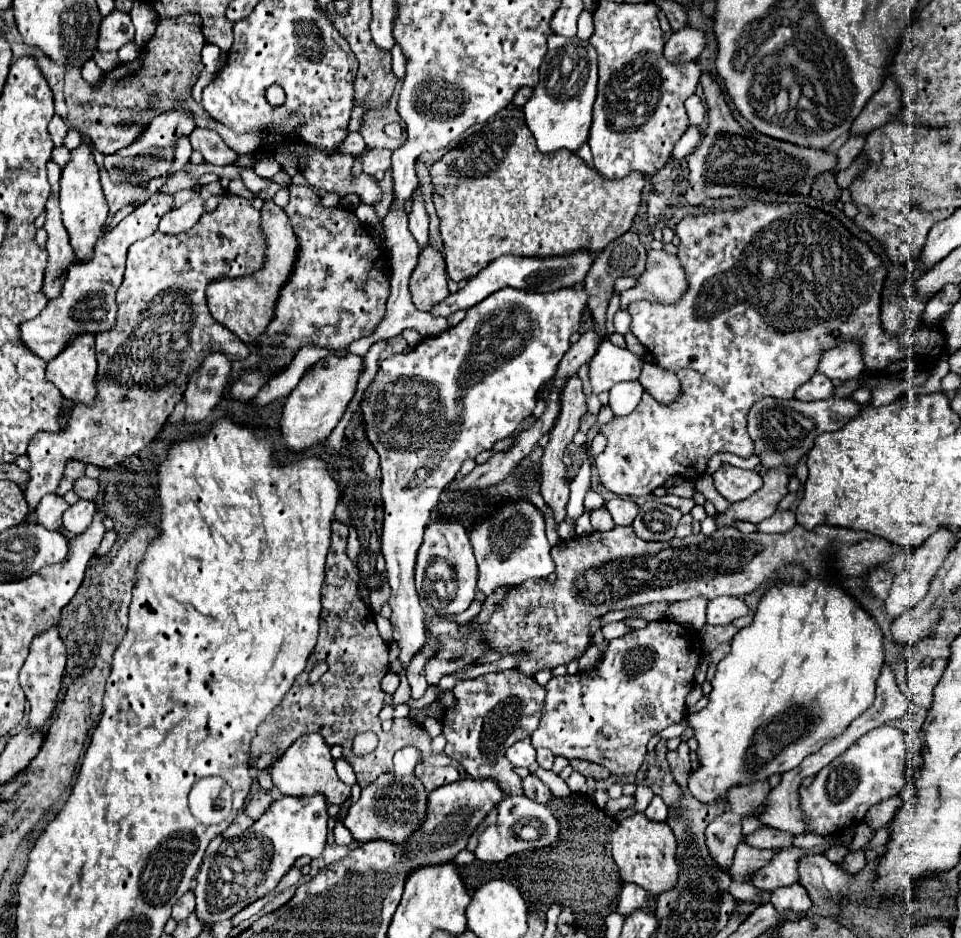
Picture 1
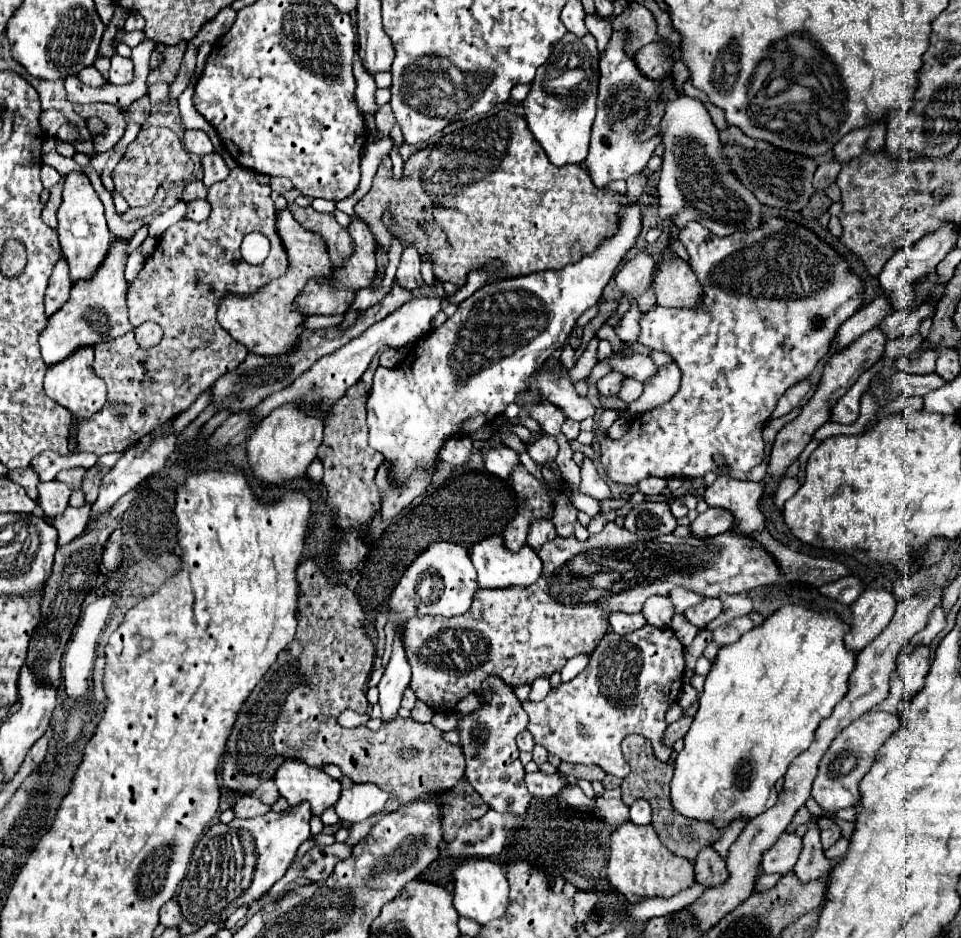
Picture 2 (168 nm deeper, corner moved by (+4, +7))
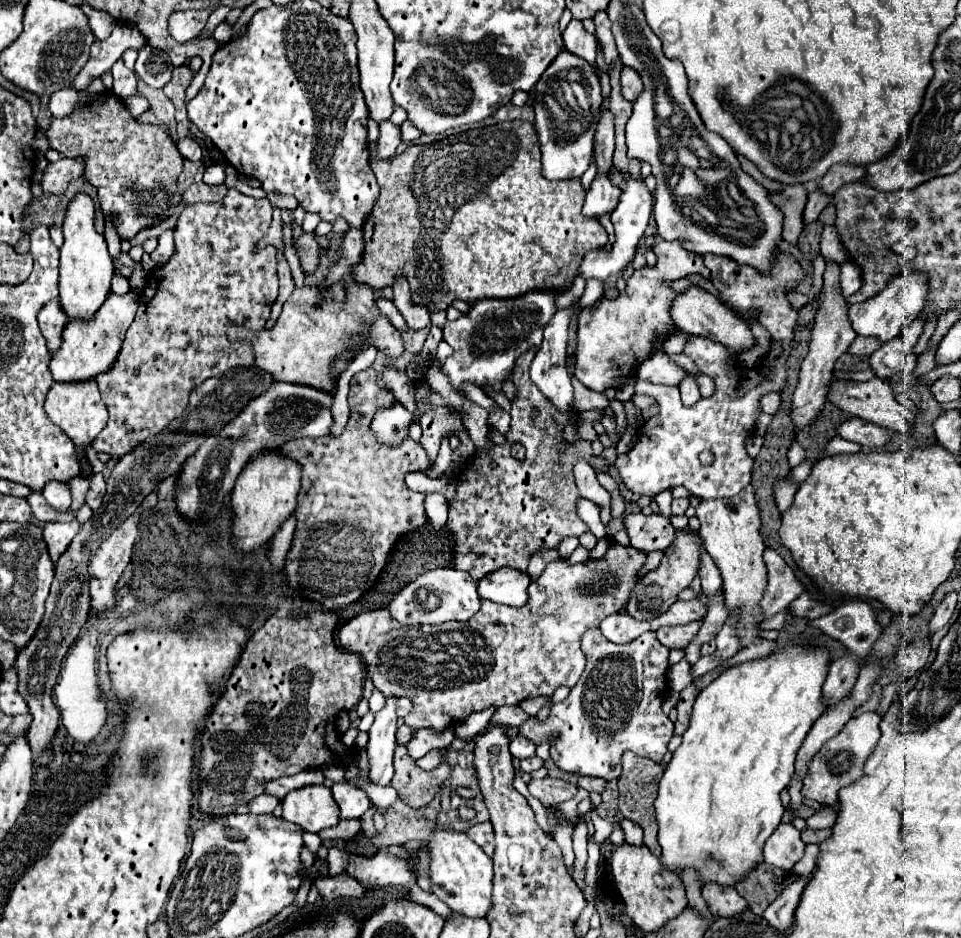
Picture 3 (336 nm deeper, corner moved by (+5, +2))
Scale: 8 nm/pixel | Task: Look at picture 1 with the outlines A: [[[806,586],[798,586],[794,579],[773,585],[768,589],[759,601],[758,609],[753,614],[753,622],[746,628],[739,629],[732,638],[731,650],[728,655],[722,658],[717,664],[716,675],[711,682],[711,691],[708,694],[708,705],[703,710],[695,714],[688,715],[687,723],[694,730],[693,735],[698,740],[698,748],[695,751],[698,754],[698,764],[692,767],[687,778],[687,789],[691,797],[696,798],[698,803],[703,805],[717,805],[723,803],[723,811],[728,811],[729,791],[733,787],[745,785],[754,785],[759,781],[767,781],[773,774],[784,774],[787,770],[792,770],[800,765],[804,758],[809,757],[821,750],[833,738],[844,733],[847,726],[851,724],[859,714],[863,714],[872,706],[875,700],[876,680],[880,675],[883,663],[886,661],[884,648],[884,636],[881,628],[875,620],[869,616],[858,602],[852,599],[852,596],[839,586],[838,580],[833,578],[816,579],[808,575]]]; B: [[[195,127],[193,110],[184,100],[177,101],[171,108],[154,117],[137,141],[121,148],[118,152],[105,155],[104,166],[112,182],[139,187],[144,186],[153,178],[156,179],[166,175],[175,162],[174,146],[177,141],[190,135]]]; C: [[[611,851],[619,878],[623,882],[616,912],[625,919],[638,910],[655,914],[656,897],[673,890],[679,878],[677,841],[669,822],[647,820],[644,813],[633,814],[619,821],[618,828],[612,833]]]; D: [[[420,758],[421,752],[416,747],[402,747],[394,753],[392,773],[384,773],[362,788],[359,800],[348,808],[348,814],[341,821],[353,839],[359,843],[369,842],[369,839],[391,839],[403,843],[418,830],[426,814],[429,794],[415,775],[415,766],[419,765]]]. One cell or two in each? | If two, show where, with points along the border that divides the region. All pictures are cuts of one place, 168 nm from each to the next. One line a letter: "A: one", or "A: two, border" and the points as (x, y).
A: one
B: one
C: two, border (623, 884), (633, 883), (639, 885), (655, 898)
D: one

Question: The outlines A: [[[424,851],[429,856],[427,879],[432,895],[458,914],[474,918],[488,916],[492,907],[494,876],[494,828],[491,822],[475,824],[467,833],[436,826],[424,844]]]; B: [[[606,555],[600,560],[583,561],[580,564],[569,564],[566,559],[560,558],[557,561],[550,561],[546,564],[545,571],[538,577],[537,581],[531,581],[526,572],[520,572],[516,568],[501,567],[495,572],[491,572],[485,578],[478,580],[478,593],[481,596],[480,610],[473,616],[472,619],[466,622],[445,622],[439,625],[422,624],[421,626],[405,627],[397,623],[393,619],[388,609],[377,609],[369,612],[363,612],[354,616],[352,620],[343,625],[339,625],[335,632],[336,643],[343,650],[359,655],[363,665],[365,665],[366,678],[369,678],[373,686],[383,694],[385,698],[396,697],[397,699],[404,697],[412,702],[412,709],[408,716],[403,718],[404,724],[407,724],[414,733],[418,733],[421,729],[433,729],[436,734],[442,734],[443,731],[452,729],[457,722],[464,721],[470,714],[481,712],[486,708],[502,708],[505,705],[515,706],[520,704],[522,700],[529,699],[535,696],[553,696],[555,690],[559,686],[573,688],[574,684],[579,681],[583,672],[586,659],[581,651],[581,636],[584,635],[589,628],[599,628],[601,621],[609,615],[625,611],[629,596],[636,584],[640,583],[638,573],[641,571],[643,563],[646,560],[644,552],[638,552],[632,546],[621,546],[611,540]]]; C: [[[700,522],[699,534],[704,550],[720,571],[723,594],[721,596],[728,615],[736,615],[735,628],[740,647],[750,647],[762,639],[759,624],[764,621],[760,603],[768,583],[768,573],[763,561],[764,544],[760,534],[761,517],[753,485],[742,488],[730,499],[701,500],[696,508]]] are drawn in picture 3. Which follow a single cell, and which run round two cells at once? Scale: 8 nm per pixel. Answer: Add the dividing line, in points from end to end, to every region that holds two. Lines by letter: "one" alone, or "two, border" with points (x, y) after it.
A: two, border (466, 833), (470, 839), (491, 857)
B: two, border (532, 581), (527, 588), (527, 600), (519, 607), (497, 603), (490, 599), (482, 599)
C: one

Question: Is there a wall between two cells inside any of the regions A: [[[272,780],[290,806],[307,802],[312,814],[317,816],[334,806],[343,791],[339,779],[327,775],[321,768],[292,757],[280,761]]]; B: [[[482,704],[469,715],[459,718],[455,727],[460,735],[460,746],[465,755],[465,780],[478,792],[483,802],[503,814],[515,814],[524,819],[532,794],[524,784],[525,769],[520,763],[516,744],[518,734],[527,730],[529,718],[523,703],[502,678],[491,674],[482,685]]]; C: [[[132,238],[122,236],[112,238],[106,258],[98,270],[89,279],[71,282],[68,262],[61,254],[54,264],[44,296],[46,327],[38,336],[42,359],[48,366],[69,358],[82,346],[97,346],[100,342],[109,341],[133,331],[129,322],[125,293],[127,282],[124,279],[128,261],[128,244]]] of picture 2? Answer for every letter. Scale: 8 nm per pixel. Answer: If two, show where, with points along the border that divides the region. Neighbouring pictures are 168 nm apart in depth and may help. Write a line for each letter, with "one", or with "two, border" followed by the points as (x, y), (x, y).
A: one
B: one
C: two, border (72, 282), (67, 299), (59, 308), (47, 316)

